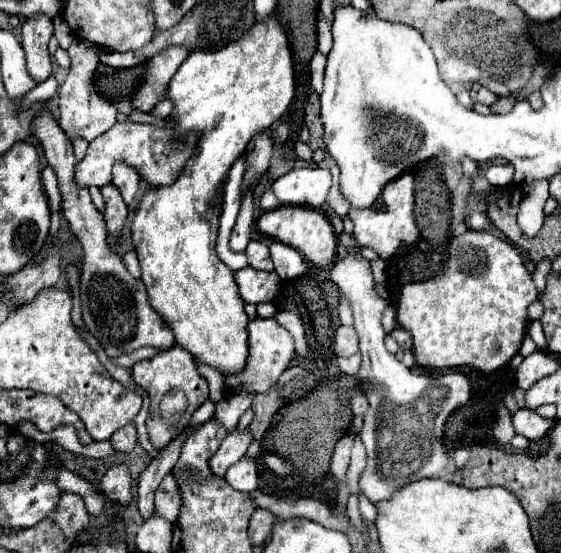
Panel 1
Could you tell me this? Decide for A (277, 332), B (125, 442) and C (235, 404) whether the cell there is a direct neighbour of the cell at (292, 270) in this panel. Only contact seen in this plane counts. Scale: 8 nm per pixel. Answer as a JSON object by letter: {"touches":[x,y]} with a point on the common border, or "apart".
{"A":"apart","B":"apart","C":"apart"}

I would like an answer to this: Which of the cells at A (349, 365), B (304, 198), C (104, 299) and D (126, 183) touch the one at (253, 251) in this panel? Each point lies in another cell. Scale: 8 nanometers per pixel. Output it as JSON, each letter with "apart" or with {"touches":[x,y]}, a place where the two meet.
{"A":"apart","B":"apart","C":"apart","D":"apart"}

